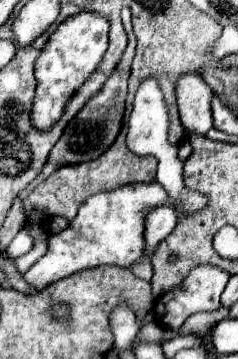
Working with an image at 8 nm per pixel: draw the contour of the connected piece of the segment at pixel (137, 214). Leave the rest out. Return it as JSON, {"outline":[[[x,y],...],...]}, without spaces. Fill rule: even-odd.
{"outline":[[[151,182],[151,184],[129,184],[121,186],[111,192],[101,192],[95,196],[89,196],[83,206],[79,208],[79,214],[73,218],[73,222],[57,232],[49,234],[43,222],[29,222],[27,232],[37,238],[45,236],[47,242],[47,252],[23,274],[25,282],[35,290],[43,290],[49,284],[71,276],[83,268],[93,268],[101,264],[115,264],[115,266],[125,266],[129,268],[135,260],[141,258],[145,238],[145,214],[149,208],[161,206],[167,202],[167,192],[161,188],[161,184]]]}

